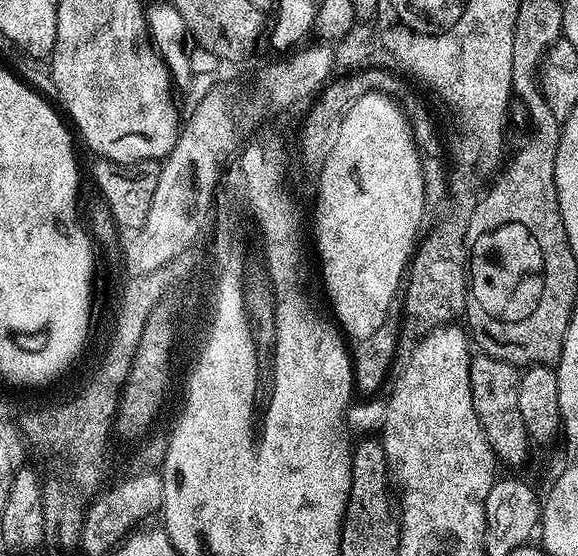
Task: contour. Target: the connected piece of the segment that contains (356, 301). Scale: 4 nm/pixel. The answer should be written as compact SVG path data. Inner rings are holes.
M373 96L373 100L375 104L361 106L359 112L353 112L351 120L345 120L345 128L341 130L345 140L335 142L335 152L331 152L327 160L327 172L321 177L321 194L313 200L315 248L323 267L323 284L327 287L338 327L355 342L376 332L377 326L385 322L389 302L400 295L405 273L421 236L419 223L427 203L422 162L418 151L409 146L407 127L401 126L399 112L391 112L391 104L383 104L383 96Z

